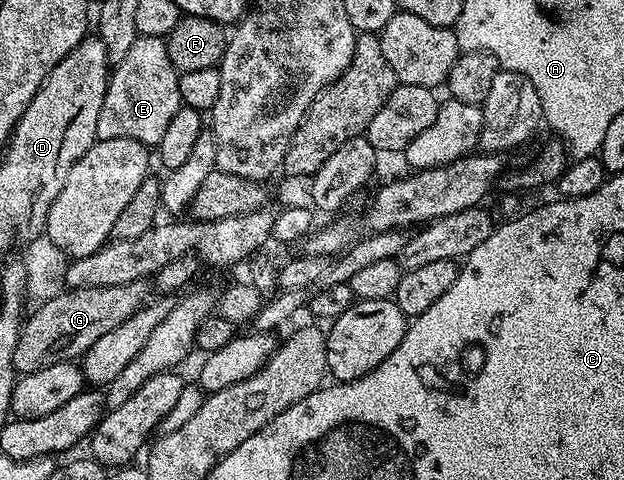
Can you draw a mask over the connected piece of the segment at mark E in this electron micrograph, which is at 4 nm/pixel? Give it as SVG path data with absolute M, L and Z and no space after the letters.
M135 35L134 39L130 41L128 47L123 52L126 53L123 54L122 61L115 68L113 65L106 82L104 102L100 106L100 114L96 122L97 139L132 138L141 144L156 146L160 138L163 137L168 122L183 107L180 90L178 89L180 73L178 69L172 66L172 62L168 58L166 41L161 36Z

